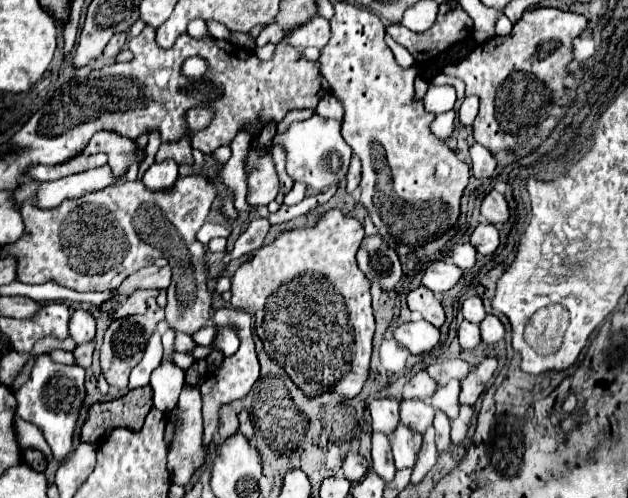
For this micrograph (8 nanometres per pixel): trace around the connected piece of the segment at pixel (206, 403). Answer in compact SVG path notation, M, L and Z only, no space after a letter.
M219 308L213 314L213 324L223 326L223 324L235 324L237 326L237 334L241 340L239 350L225 358L223 364L209 374L209 378L201 384L201 394L203 394L203 446L207 448L213 440L213 434L217 430L217 420L219 420L219 406L221 404L231 404L233 400L241 400L247 396L247 392L251 390L251 386L257 382L259 378L259 360L255 354L255 342L253 342L253 334L251 334L251 316L245 310L235 310L235 308Z

